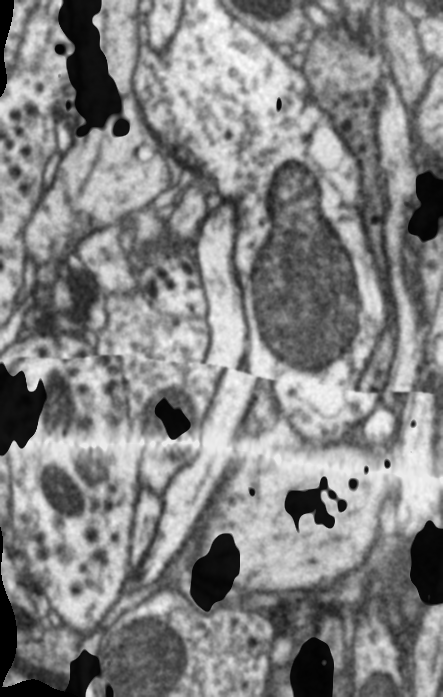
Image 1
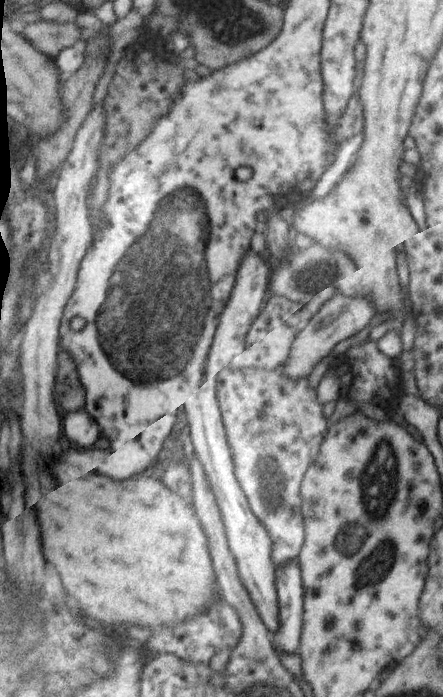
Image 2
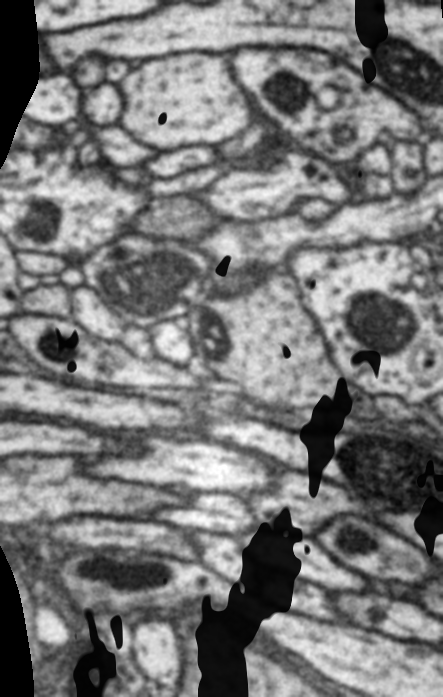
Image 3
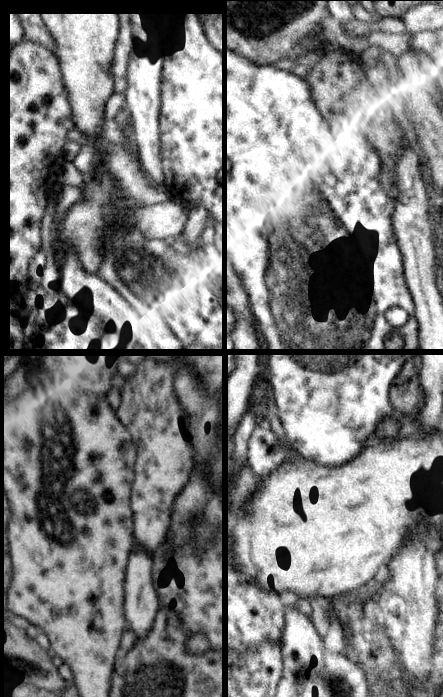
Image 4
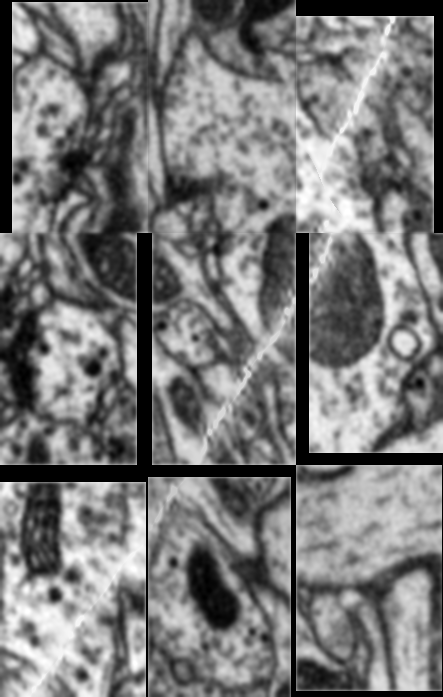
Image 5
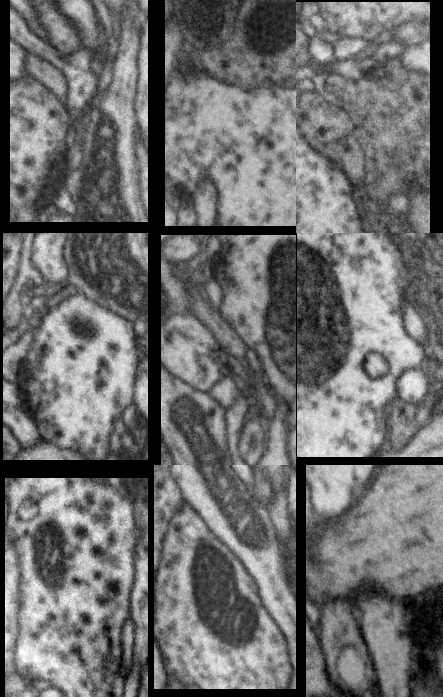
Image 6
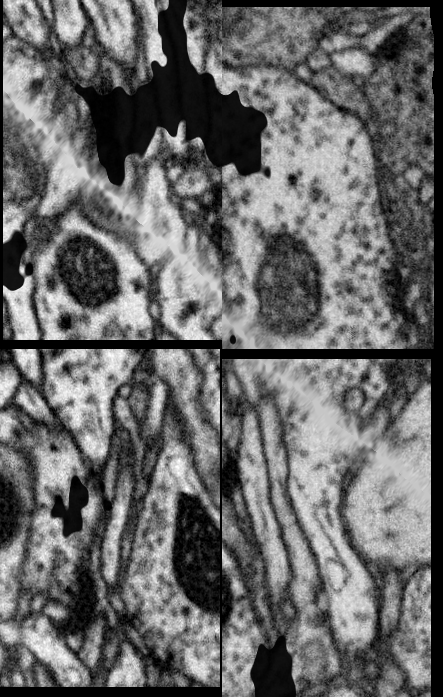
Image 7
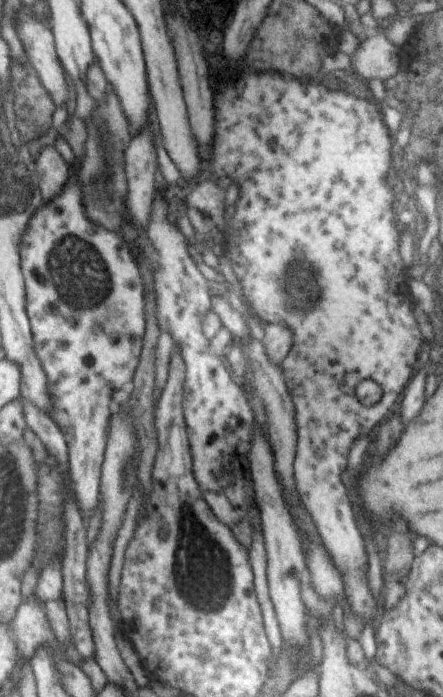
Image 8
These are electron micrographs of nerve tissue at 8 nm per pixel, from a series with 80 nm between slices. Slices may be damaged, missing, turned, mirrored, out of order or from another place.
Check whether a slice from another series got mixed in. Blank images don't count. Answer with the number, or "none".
3

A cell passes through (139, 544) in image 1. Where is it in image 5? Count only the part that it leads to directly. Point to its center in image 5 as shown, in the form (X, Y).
(139, 637)

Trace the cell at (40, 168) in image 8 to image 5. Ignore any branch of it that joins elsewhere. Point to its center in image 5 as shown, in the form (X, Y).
(62, 280)

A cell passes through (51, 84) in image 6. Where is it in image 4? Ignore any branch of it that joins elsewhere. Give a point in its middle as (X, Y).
(31, 19)

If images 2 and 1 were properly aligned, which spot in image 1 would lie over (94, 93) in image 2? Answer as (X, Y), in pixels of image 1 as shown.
(399, 89)

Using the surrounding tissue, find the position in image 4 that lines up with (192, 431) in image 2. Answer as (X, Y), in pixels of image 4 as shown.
(252, 404)

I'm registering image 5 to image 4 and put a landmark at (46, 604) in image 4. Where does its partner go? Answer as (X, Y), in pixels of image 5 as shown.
(37, 642)

